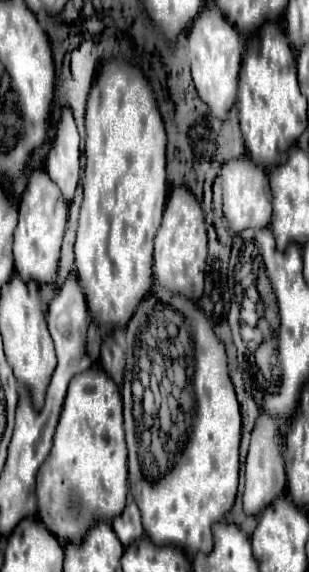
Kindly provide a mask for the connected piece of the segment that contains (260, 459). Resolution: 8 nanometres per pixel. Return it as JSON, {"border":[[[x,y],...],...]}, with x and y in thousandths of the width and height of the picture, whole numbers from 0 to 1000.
{"border":[[[845,717],[832,741],[812,755],[806,794],[793,808],[793,860],[786,860],[793,895],[799,899],[845,895],[864,881],[877,881],[877,874],[890,874],[890,867],[903,867],[922,857],[922,843],[929,843],[922,811],[916,811],[916,794],[903,787],[903,773],[896,773],[896,734]]]}

